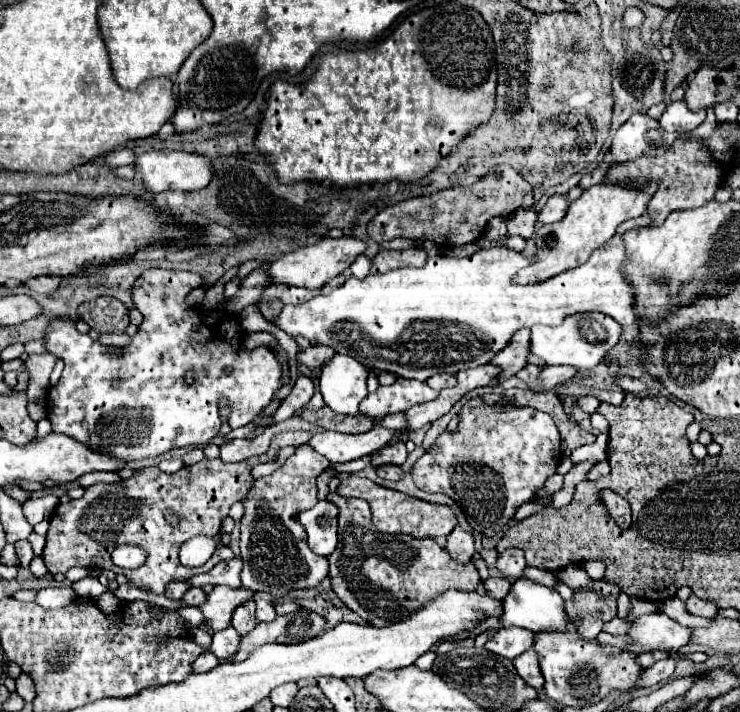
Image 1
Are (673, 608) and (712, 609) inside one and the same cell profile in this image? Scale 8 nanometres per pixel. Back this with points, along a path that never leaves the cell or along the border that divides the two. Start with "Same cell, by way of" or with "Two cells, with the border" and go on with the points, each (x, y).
Two cells, with the border (685, 601), (687, 611), (690, 614), (700, 616), (702, 618), (712, 619)

